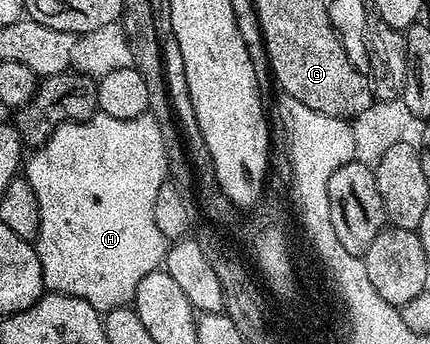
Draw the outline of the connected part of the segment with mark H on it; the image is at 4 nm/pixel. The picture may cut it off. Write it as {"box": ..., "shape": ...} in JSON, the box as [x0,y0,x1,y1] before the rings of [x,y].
{"box":[26,112,170,312],"shape":[[[98,112],[86,122],[65,122],[33,154],[26,162],[26,177],[34,196],[38,196],[40,230],[34,245],[42,264],[45,291],[85,298],[101,312],[129,305],[142,276],[163,267],[170,245],[154,224],[154,199],[168,177],[158,124],[150,116],[114,120],[114,116]]]}

